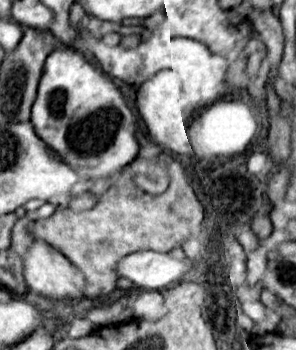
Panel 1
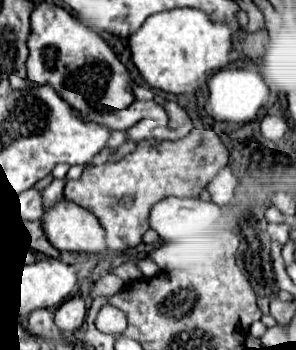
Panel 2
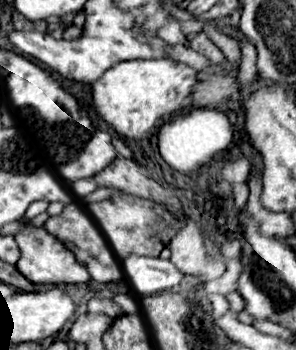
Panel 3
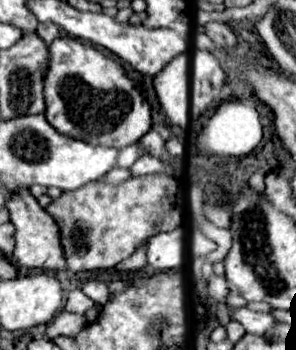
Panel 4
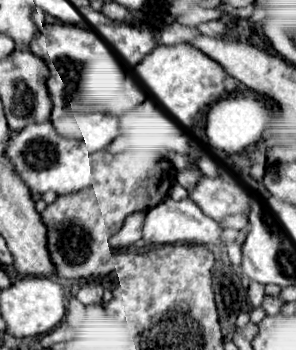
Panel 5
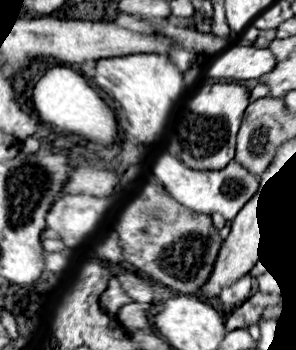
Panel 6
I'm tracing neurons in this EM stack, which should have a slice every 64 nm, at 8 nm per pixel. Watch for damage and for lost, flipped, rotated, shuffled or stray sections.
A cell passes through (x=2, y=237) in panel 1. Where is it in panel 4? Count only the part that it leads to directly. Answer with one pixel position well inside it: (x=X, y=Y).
(x=3, y=236)

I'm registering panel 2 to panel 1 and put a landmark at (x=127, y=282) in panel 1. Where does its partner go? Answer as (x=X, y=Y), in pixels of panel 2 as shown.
(x=155, y=234)

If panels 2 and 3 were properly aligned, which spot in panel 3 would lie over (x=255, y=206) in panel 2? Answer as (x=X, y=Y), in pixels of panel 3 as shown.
(x=209, y=268)

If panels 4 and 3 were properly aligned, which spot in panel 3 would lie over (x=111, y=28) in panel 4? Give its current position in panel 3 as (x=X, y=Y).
(x=52, y=42)

